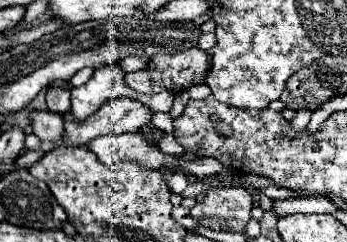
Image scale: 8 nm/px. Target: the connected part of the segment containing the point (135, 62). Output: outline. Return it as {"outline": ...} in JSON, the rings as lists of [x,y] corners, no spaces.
{"outline":[[[125,57],[123,61],[121,61],[121,67],[129,73],[129,71],[137,71],[137,69],[143,69],[143,67],[147,67],[147,63],[149,63],[149,57]]]}

